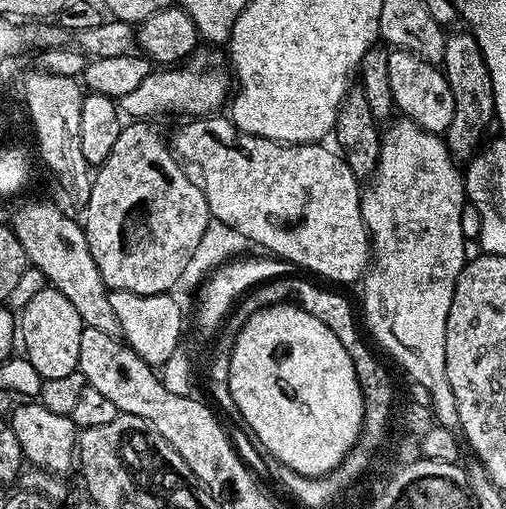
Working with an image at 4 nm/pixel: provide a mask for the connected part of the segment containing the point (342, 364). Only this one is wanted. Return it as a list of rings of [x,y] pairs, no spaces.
[[[283,303],[281,305],[268,305],[262,310],[256,310],[251,317],[246,320],[243,329],[236,335],[234,345],[231,347],[231,367],[227,373],[227,387],[230,389],[231,399],[237,415],[242,416],[242,421],[254,432],[254,437],[267,449],[269,456],[280,464],[287,465],[294,472],[298,472],[306,477],[323,477],[326,473],[337,470],[339,466],[349,458],[350,448],[358,443],[358,436],[362,433],[362,420],[364,419],[364,399],[362,398],[362,388],[356,375],[356,367],[352,363],[352,355],[332,335],[329,327],[324,327],[320,319],[315,315],[310,315],[295,303]]]

